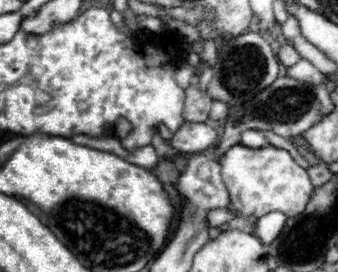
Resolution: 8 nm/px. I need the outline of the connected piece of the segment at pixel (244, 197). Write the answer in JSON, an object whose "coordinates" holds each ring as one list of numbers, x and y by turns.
{"coordinates":[[234,145,220,157,220,167,222,179,230,193,232,209,242,217,258,219,272,211,282,211,286,217,300,215,314,189,308,173,290,157,288,151,278,147,250,149]]}

